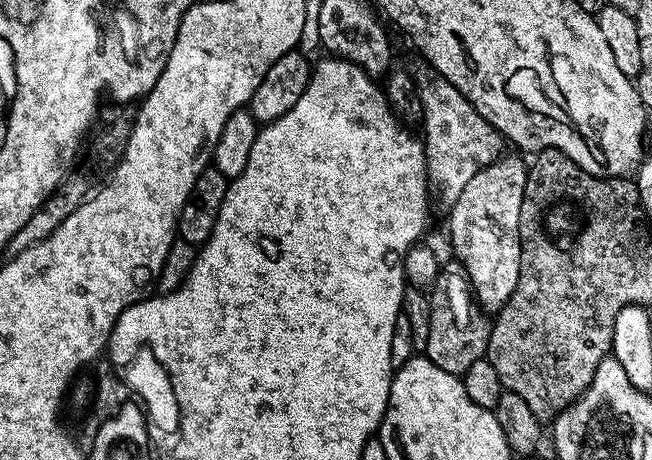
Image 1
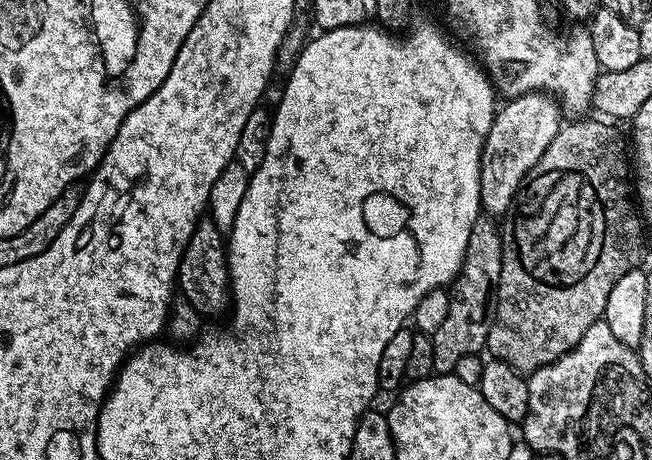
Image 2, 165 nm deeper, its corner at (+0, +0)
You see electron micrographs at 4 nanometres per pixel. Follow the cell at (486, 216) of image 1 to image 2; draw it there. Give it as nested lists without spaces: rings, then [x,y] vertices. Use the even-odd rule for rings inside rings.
[[[527,92],[524,96],[511,97],[505,104],[508,105],[505,108],[503,105],[492,118],[490,134],[486,134],[486,142],[480,155],[480,207],[493,218],[503,217],[507,213],[514,194],[520,188],[526,174],[535,166],[538,158],[546,154],[546,146],[554,142],[554,134],[558,134],[562,127],[561,105],[547,92]]]

